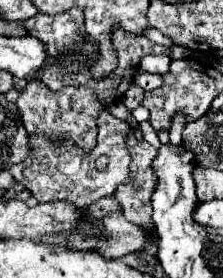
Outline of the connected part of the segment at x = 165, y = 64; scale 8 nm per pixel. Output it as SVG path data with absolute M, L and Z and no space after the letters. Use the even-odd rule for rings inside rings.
M146 55L146 57L142 57L140 67L138 67L138 69L142 69L142 71L159 75L168 73L169 68L170 57L166 57L166 55Z

